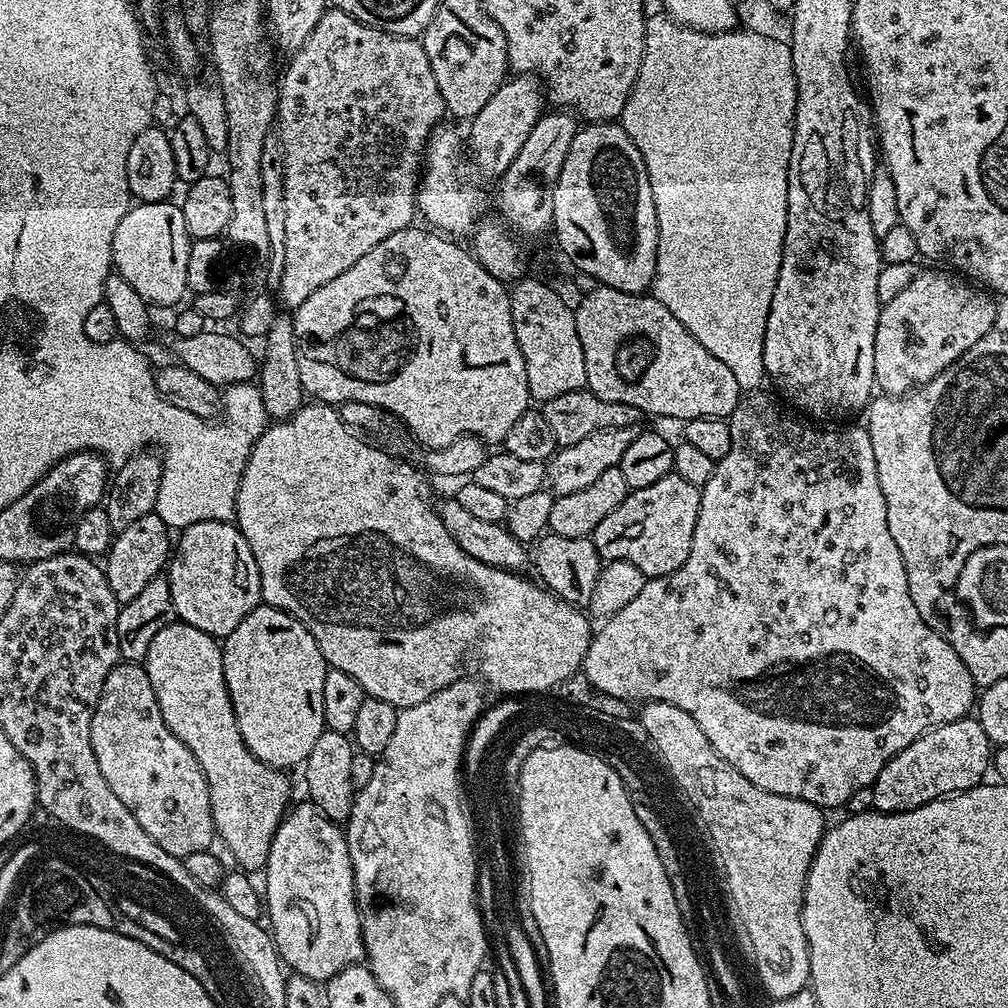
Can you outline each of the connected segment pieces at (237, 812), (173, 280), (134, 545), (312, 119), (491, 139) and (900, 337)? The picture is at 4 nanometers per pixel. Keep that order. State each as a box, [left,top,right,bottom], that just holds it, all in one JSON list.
[[143,622,292,874],[112,200,192,308],[102,512,174,605],[278,7,446,310],[466,74,546,176],[874,272,997,396]]

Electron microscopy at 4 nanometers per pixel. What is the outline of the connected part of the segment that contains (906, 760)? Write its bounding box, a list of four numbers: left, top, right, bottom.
[870,718,993,812]

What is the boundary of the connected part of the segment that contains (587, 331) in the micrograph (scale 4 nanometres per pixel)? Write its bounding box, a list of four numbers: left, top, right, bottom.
[574,286,742,422]

